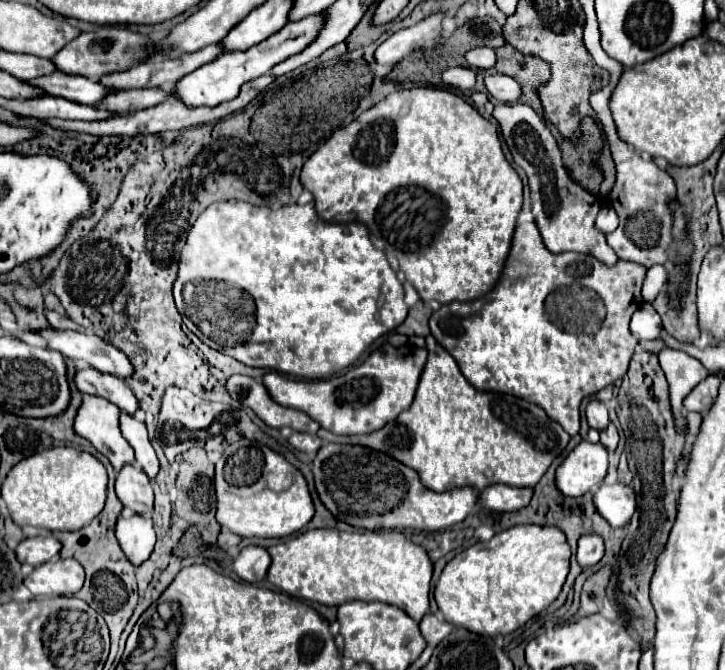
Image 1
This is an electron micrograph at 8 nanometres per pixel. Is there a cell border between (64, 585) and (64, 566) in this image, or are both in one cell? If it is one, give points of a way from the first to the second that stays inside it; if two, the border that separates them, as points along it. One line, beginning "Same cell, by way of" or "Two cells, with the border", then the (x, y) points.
Same cell, by way of (58, 576)

